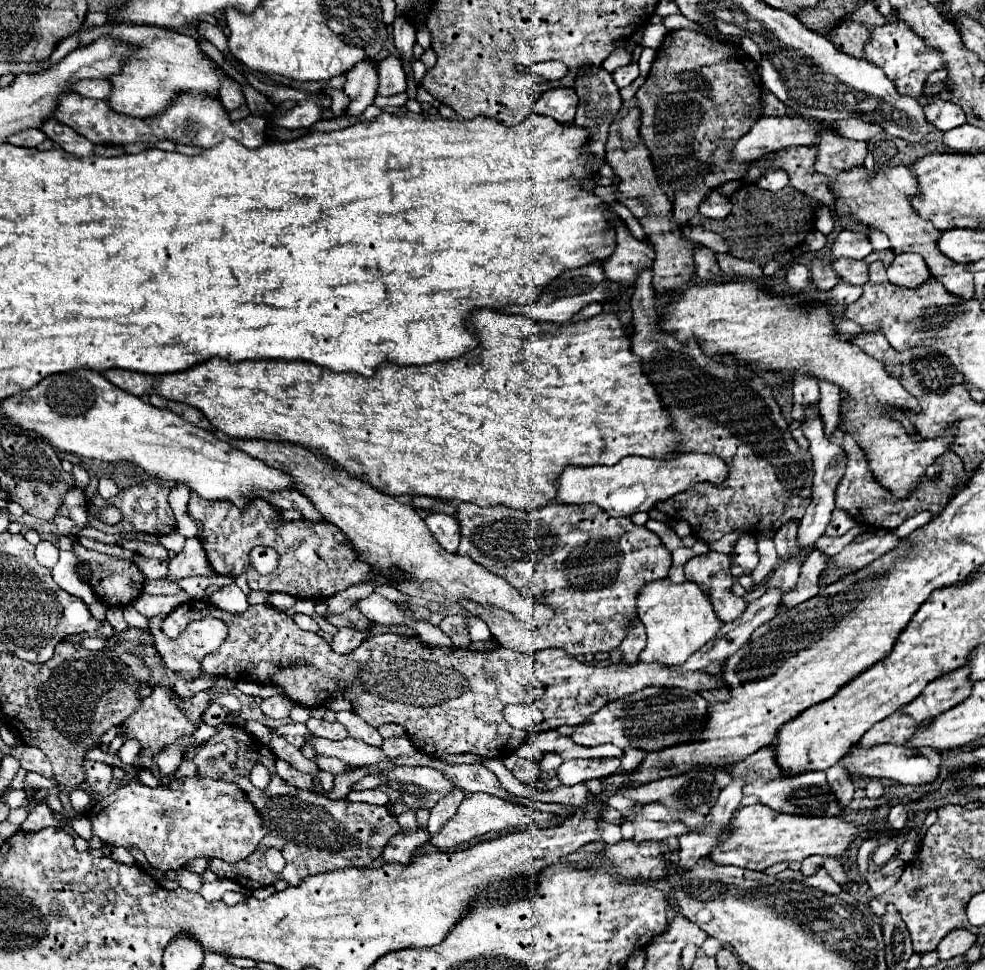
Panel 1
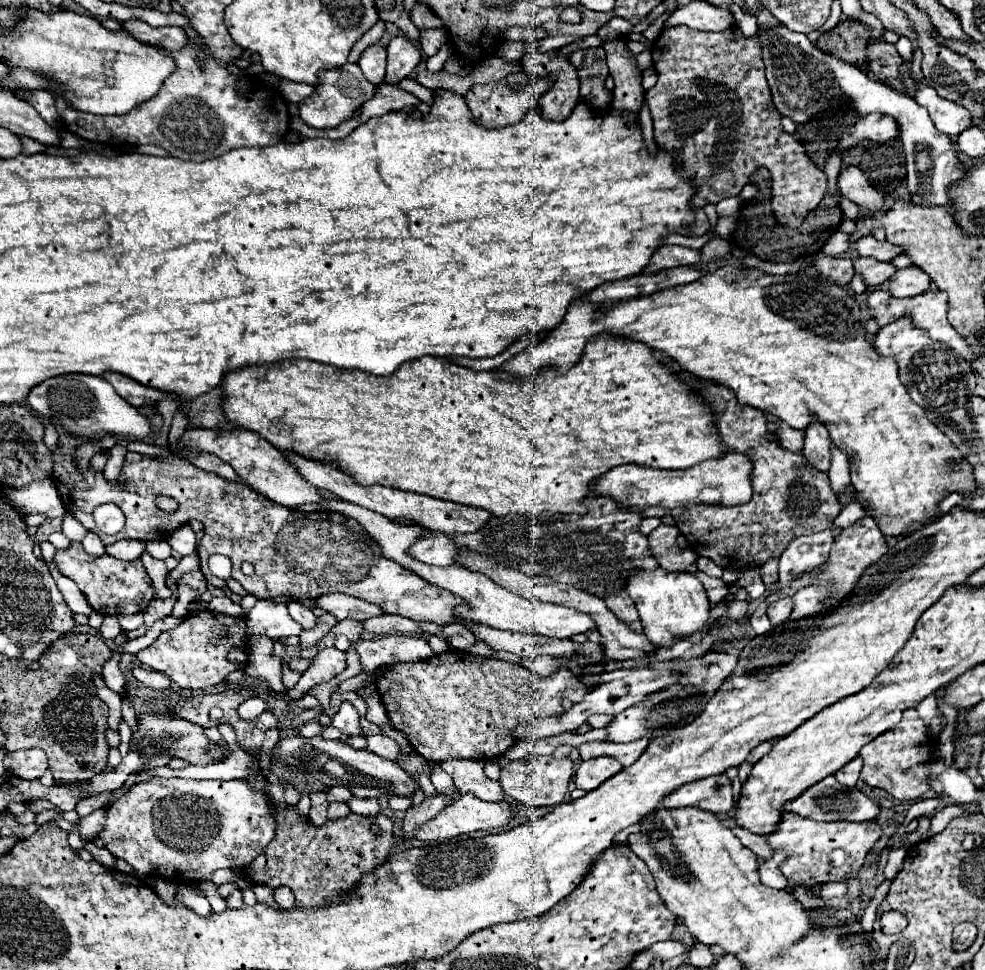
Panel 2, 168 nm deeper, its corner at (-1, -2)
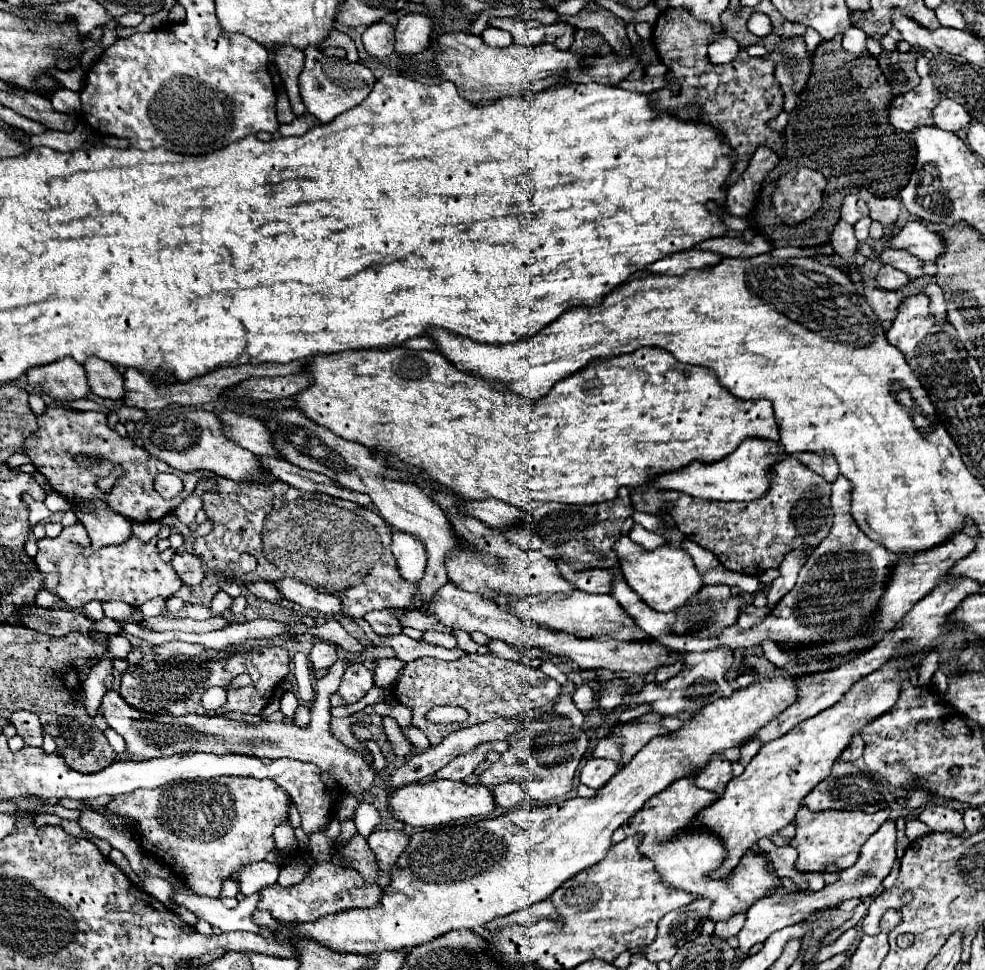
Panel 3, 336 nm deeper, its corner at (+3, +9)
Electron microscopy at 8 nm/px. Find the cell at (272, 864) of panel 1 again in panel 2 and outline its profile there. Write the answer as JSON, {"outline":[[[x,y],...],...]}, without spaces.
{"outline":[[[278,886],[276,888],[276,902],[280,908],[290,908],[294,904],[294,894],[288,886]]]}

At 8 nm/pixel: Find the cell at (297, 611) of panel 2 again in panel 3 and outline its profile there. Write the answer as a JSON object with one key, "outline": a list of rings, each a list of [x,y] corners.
{"outline":[[[258,579],[254,583],[244,583],[244,587],[252,595],[256,595],[258,599],[264,599],[264,601],[270,601],[270,603],[280,603],[282,601],[282,597],[278,597],[278,593],[276,593],[276,587],[272,583],[268,583],[268,581]]]}

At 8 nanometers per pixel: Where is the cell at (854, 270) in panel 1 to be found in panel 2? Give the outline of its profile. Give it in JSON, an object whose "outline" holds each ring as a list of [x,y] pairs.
{"outline":[[[856,258],[854,260],[854,272],[864,278],[864,284],[870,288],[880,286],[886,278],[890,278],[896,268],[888,262],[878,262],[872,258]]]}

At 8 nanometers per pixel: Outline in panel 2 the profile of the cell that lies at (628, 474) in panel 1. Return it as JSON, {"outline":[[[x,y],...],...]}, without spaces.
{"outline":[[[728,452],[722,458],[710,458],[686,470],[656,470],[640,464],[616,466],[604,476],[600,476],[600,480],[594,480],[590,490],[592,496],[608,496],[618,504],[618,508],[638,512],[638,514],[652,506],[676,508],[692,502],[736,506],[752,498],[750,472],[752,472],[752,464],[750,458],[746,458],[746,454]]]}

